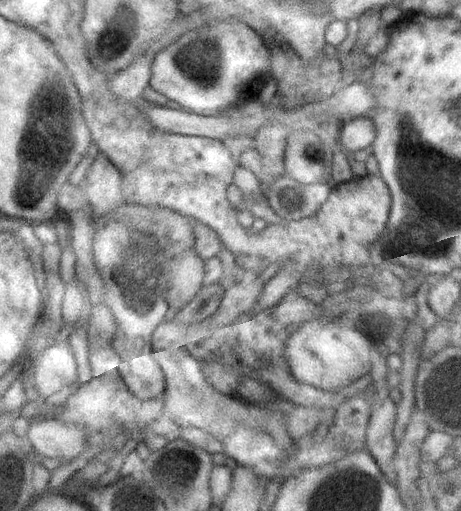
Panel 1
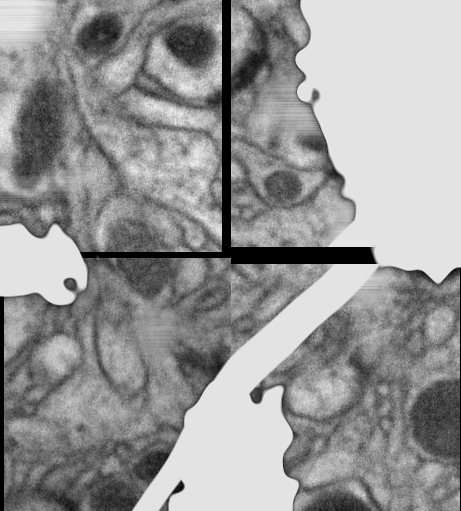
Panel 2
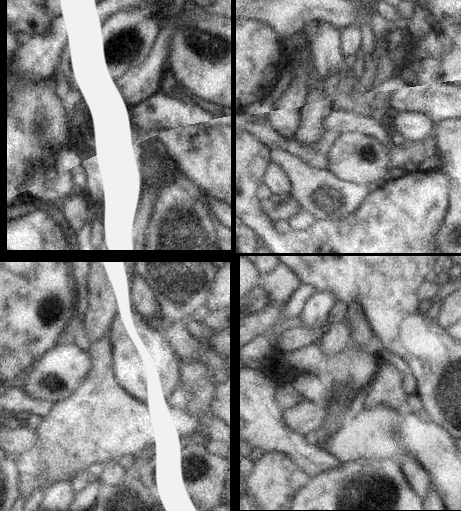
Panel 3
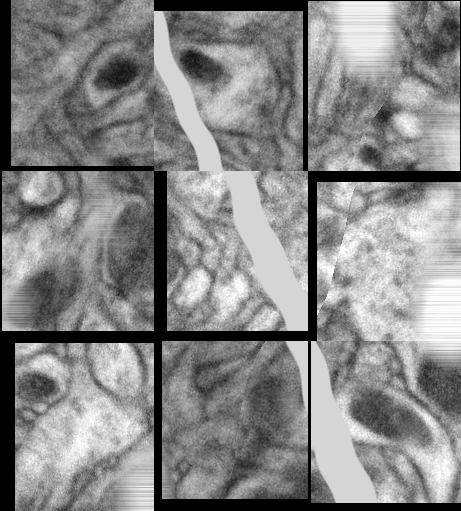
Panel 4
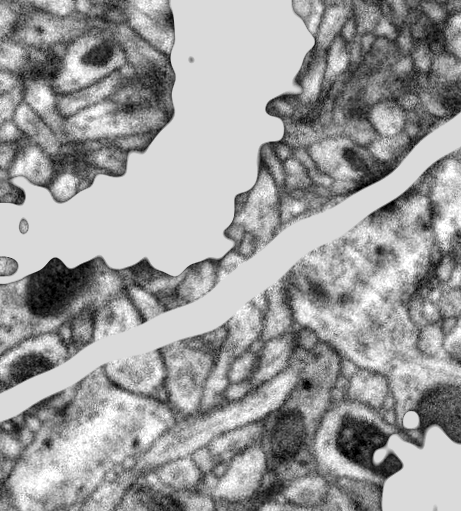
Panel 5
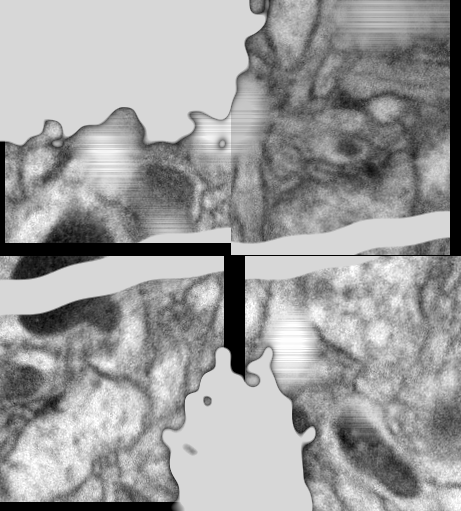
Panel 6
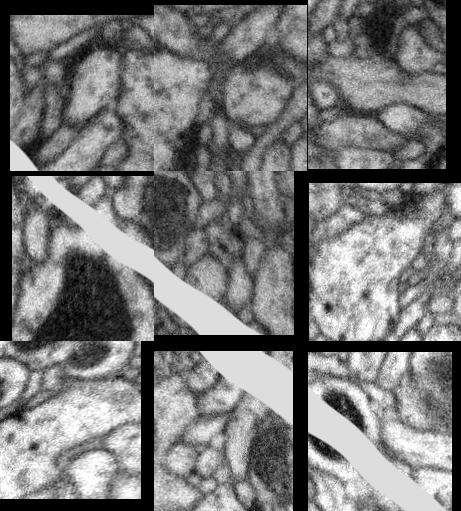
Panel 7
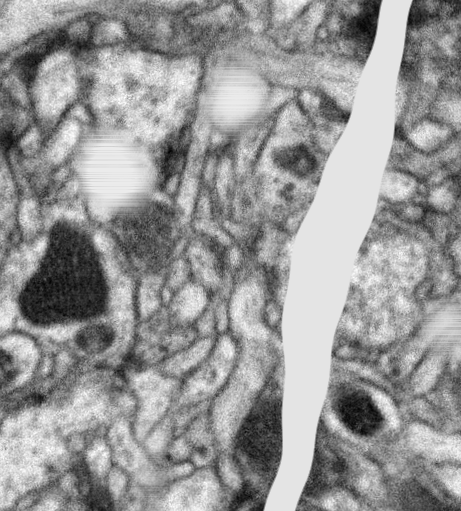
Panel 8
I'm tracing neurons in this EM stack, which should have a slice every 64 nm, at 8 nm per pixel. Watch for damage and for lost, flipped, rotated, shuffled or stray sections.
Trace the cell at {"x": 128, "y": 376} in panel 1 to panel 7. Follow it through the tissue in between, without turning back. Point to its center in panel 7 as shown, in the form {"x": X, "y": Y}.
{"x": 79, "y": 315}

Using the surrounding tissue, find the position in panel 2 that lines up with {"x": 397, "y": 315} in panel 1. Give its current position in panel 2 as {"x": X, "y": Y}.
{"x": 390, "y": 342}

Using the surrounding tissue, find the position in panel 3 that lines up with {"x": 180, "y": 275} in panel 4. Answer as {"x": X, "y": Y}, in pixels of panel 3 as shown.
{"x": 212, "y": 278}

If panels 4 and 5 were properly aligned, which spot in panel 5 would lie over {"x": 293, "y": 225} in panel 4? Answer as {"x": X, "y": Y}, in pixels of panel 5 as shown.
{"x": 268, "y": 216}

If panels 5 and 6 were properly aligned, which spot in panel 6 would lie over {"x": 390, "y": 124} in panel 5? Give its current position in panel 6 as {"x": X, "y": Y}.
{"x": 383, "y": 114}

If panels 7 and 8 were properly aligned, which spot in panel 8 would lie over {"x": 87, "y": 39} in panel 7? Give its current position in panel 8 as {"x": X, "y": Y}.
{"x": 49, "y": 38}

